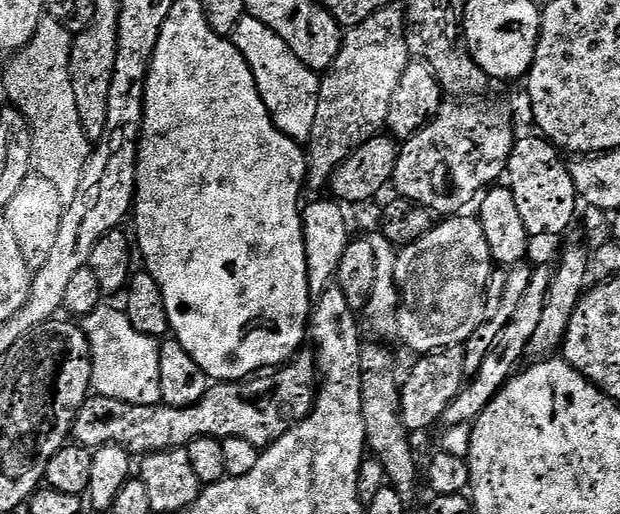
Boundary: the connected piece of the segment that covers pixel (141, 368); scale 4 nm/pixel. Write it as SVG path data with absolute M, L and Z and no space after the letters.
M102 305L82 319L81 327L91 346L92 389L103 397L133 405L162 403L158 339L141 334L124 309Z

